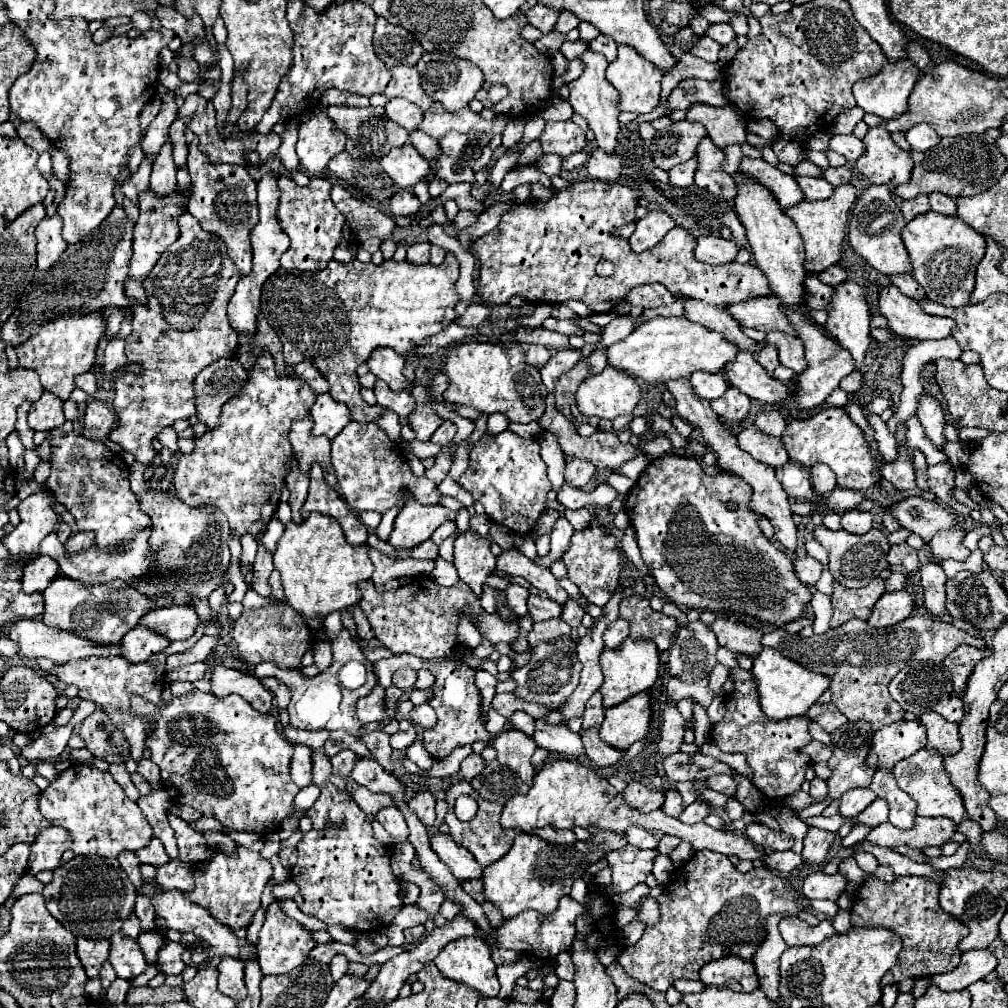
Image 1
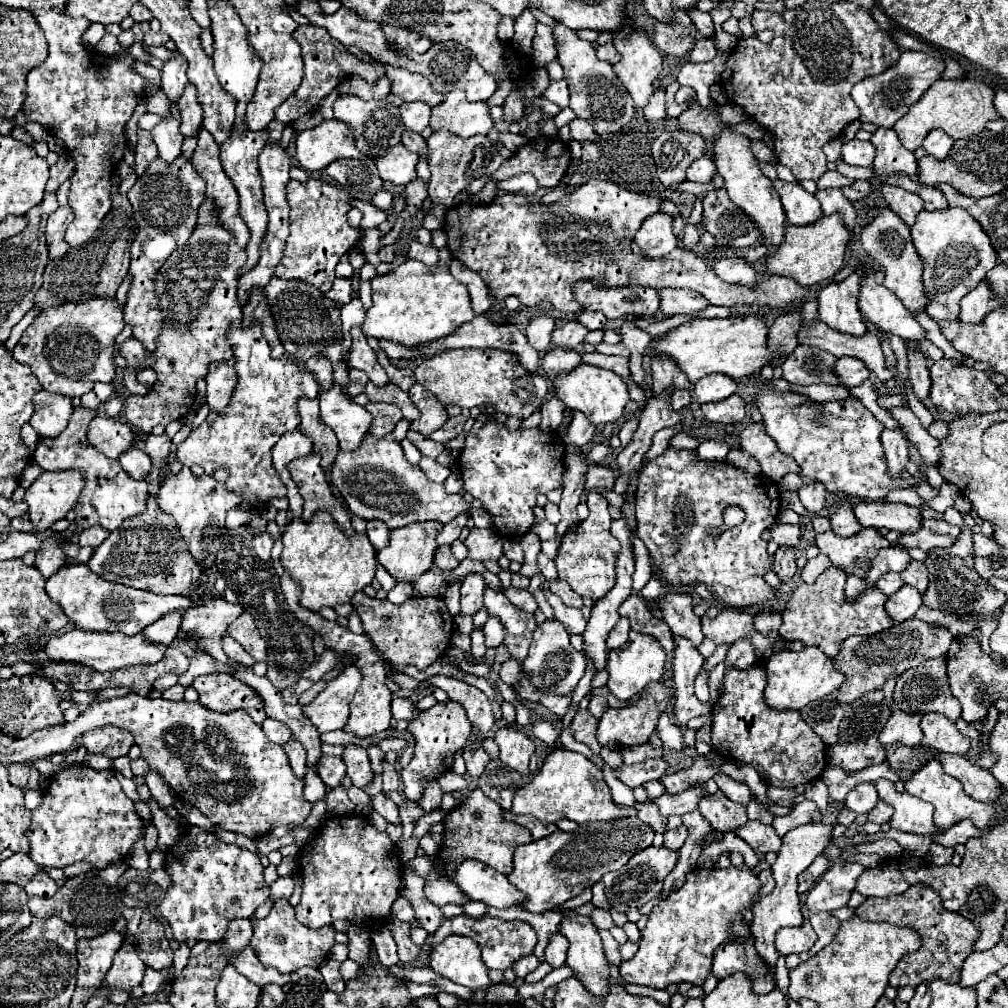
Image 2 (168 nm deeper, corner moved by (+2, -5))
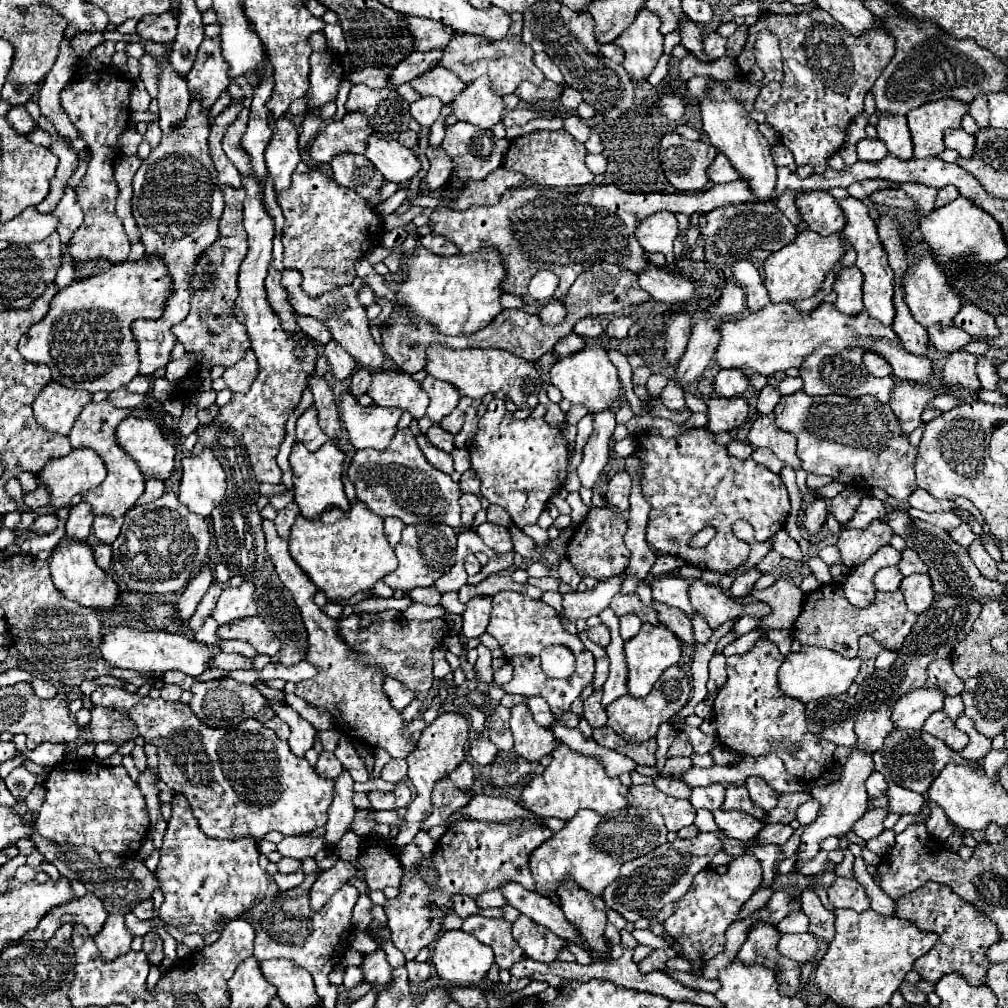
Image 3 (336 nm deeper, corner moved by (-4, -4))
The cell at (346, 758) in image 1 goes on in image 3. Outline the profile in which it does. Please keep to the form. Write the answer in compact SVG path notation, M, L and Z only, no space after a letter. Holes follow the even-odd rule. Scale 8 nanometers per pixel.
M322 751L319 754L318 764L316 764L316 772L324 778L334 778L336 780L344 772L344 766L334 756L334 752Z

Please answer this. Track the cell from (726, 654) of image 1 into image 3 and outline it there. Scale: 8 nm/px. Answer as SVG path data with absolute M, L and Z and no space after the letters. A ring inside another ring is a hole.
M696 614L696 618L692 618L692 628L694 628L694 634L696 634L696 642L706 644L706 642L712 638L710 626L708 626L698 614Z

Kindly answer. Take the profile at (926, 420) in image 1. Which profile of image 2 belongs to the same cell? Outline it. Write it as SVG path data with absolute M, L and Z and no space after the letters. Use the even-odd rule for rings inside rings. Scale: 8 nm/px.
M908 345L908 373L910 373L910 383L912 383L912 389L916 393L916 397L920 401L928 399L928 393L930 393L930 375L928 375L928 359L924 357L924 353L918 349L918 347L912 347Z

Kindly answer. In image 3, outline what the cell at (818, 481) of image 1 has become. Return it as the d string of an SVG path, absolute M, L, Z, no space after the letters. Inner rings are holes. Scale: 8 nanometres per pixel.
M816 498L804 512L804 526L808 530L808 534L816 534L820 530L820 526L826 522L828 516L828 506L824 502L824 498Z

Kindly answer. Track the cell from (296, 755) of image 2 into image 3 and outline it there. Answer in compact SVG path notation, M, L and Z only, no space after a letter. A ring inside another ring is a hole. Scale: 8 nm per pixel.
M272 706L272 710L276 712L276 716L280 716L292 730L290 738L288 738L288 744L290 744L290 750L298 756L298 758L304 758L304 752L308 752L312 748L312 742L314 742L314 736L316 736L316 730L310 722L306 722L296 710L292 710L290 706Z

